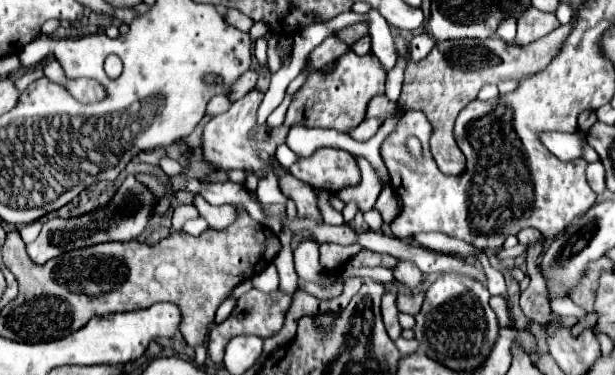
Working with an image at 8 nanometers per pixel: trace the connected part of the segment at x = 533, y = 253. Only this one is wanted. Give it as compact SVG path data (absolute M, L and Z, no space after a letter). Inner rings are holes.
M535 242L527 250L527 274L529 274L529 288L521 294L521 308L527 318L531 318L535 324L549 322L551 310L547 306L547 287L542 275L537 268L537 258L541 254L541 244Z

